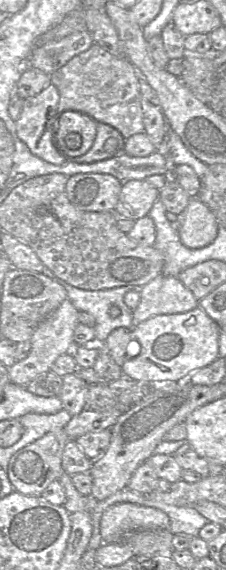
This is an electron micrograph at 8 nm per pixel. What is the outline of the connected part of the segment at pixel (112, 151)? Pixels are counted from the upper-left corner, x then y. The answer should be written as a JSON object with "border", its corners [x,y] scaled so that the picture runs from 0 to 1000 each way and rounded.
{"border":[[[442,214],[425,225],[425,242],[398,263],[354,275],[292,277],[292,286],[394,288],[491,279],[544,267],[553,244],[522,228]]]}

